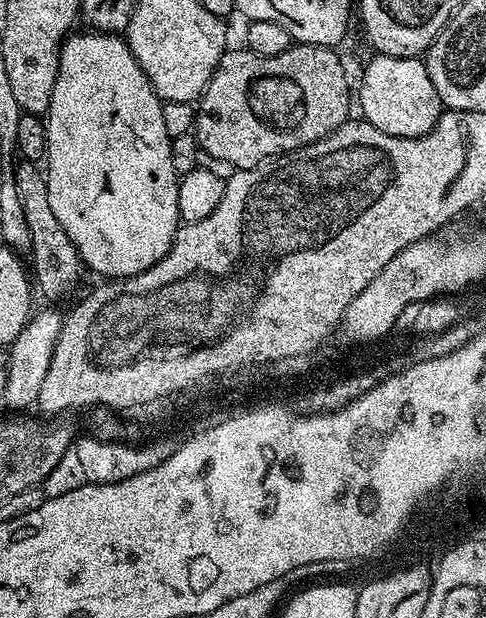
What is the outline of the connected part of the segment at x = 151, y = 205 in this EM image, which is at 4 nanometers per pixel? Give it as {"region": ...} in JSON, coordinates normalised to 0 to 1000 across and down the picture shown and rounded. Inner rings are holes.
{"region":[[[171,49],[165,58],[140,57],[130,68],[121,94],[121,118],[115,123],[115,138],[109,139],[107,165],[93,183],[97,202],[97,251],[93,254],[93,283],[97,286],[97,312],[101,314],[101,333],[109,333],[109,346],[134,379],[150,385],[150,398],[158,398],[163,419],[198,440],[204,450],[251,450],[255,447],[280,447],[298,437],[307,437],[325,422],[333,421],[360,390],[360,377],[372,367],[368,354],[368,335],[364,333],[364,314],[368,312],[370,286],[356,269],[352,254],[354,222],[344,218],[340,197],[331,191],[331,178],[337,163],[315,146],[298,113],[274,94],[270,78],[259,63],[245,55],[214,55],[187,49]]]}

